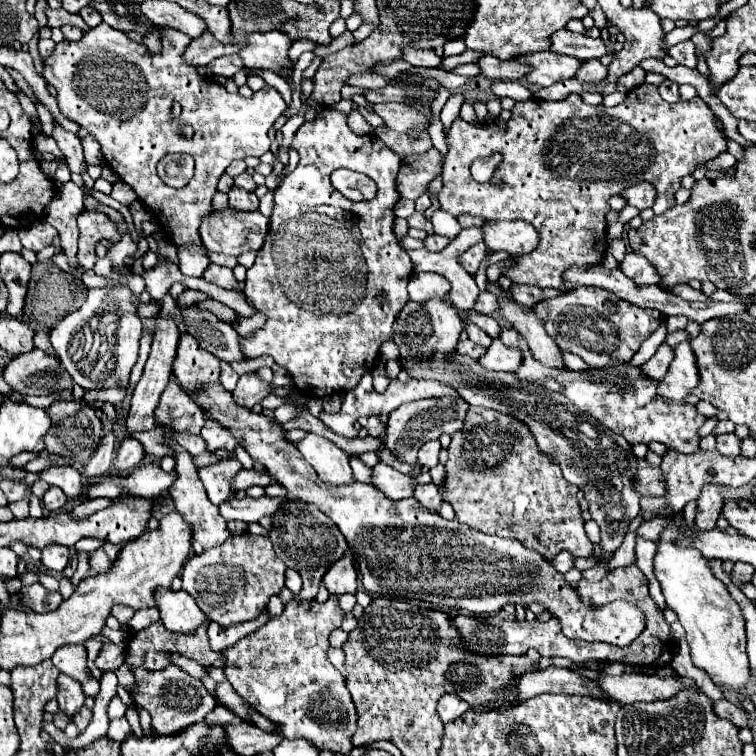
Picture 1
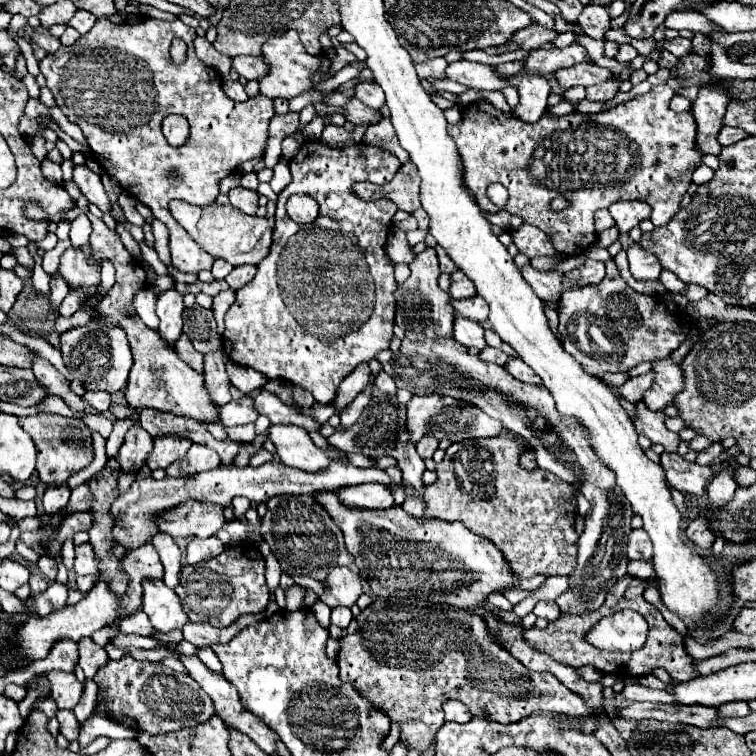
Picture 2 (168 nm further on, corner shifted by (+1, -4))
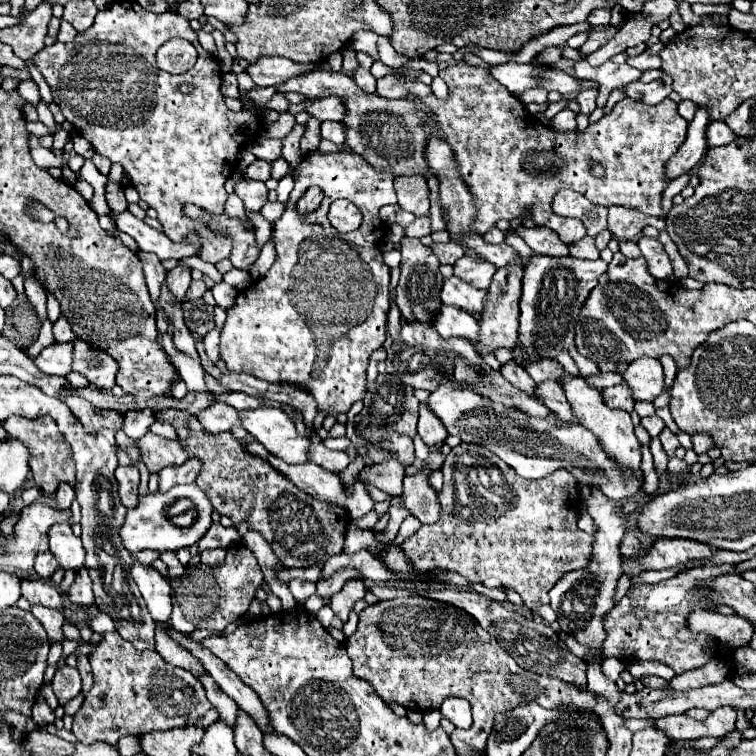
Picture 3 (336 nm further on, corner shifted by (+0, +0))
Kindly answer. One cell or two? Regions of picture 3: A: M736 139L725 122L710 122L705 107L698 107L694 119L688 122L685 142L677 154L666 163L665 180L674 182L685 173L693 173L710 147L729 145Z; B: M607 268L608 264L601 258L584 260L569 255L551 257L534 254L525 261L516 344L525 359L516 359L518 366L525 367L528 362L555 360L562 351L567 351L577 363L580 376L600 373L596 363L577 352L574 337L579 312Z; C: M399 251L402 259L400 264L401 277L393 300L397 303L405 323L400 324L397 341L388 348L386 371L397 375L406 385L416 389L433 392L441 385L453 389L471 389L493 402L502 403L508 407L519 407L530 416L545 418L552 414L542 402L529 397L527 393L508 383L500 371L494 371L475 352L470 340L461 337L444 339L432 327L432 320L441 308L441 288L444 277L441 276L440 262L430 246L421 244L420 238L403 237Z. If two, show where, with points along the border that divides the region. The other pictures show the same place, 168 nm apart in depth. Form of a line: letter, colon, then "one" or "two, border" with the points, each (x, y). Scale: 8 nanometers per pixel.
A: two, border (710, 122), (705, 129), (704, 135), (708, 147)
B: one
C: two, border (405, 320), (415, 320), (431, 326)

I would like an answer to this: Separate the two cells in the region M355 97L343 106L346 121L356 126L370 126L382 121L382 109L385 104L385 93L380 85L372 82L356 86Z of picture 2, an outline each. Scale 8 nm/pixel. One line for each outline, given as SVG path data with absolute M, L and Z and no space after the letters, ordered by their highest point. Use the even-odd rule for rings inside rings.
M372 82L360 83L356 86L355 90L356 99L360 102L365 103L368 107L372 109L382 109L385 104L385 93L380 85L374 84Z
M351 98L351 100L343 106L346 121L356 126L370 126L382 121L382 113L378 109L372 109L360 102L359 99Z

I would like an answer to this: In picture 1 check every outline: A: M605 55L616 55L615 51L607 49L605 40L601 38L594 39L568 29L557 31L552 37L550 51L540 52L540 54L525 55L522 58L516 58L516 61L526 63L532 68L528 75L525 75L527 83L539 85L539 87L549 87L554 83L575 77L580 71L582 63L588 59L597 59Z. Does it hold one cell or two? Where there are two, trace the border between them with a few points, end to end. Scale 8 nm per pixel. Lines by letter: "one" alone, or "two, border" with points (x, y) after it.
A: two, border (550, 51), (569, 54), (583, 61)

